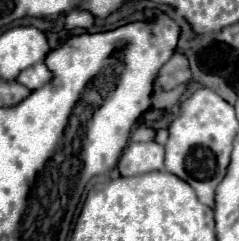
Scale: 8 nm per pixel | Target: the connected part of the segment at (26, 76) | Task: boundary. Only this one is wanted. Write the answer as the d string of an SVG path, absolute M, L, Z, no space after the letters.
M42 62L40 64L34 64L34 66L26 68L26 70L22 70L18 74L18 78L16 78L16 82L20 82L22 86L26 86L28 90L36 90L36 88L44 86L48 80L50 80L48 68L44 68Z

